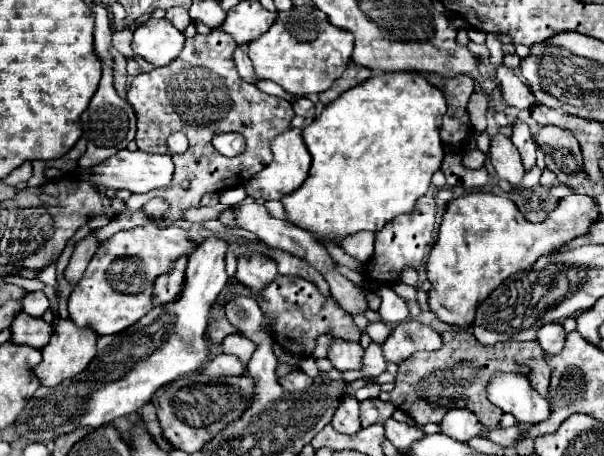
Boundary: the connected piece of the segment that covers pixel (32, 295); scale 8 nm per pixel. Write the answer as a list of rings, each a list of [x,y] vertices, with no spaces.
[[[28,292],[28,296],[24,296],[24,300],[22,300],[22,310],[34,318],[42,318],[42,314],[48,308],[50,308],[50,304],[48,304],[48,298],[44,296],[44,292]]]

